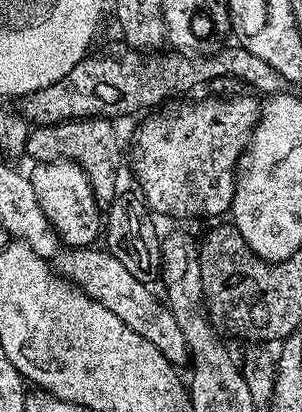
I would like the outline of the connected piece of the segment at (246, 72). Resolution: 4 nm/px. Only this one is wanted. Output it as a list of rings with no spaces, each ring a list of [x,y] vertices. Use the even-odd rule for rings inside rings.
[[[233,44],[218,52],[206,62],[193,63],[185,52],[157,52],[144,62],[142,55],[132,48],[120,48],[114,54],[101,54],[98,58],[86,56],[63,80],[39,88],[39,92],[24,95],[19,102],[19,113],[25,121],[38,126],[54,126],[60,122],[74,122],[77,118],[108,118],[118,120],[124,114],[133,114],[144,106],[157,108],[164,98],[176,90],[189,90],[201,74],[209,78],[238,78],[246,82],[258,95],[272,96],[286,89],[286,80],[271,68],[262,57],[255,56],[240,44]]]

